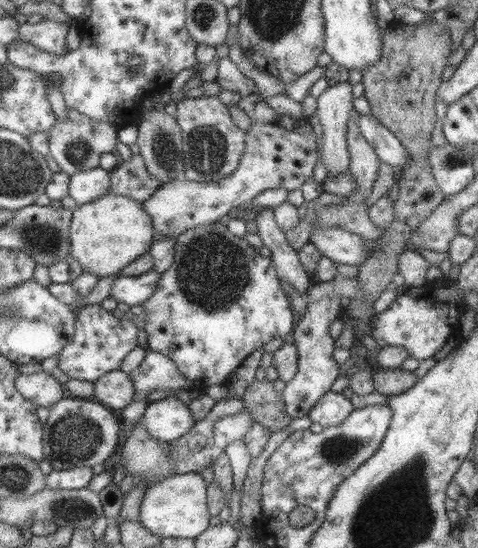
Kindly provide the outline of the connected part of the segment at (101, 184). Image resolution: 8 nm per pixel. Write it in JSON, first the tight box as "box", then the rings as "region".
{"box":[68,165,109,205],"region":[[[97,165],[93,169],[70,175],[68,196],[81,205],[107,194],[109,172]]]}

